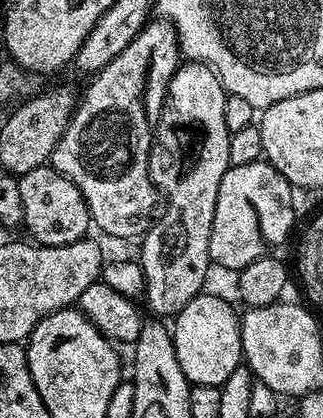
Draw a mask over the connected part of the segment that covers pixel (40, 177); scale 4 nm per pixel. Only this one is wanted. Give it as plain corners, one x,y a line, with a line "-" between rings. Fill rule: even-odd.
49,165
37,166
35,170
18,178
20,204
22,205
22,222
39,246
67,246
87,237
91,229
90,210
86,207
80,188
-
34,237
34,238
33,238

